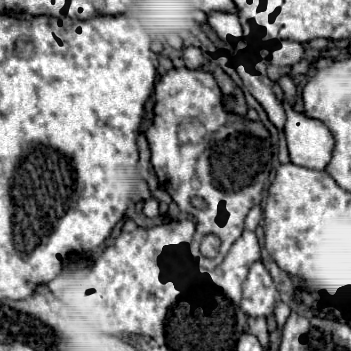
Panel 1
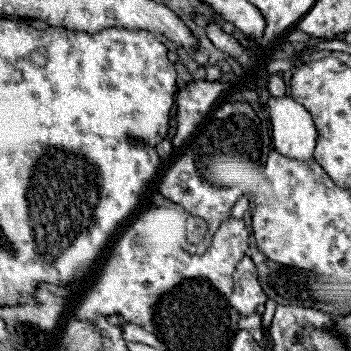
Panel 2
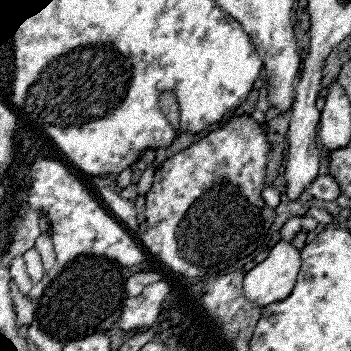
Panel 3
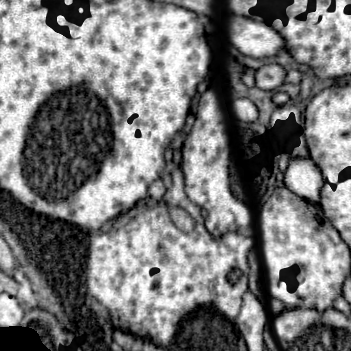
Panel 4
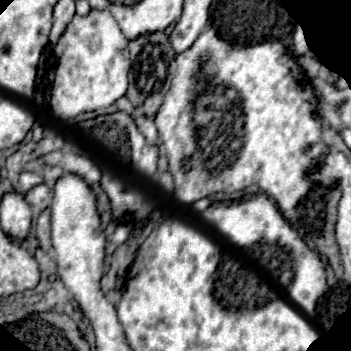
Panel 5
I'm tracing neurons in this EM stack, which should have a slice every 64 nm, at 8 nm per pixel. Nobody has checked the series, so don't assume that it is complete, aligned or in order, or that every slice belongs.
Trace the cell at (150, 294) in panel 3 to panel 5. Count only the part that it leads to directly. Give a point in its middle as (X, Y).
(188, 27)

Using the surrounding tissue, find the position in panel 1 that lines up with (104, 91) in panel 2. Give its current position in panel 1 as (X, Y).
(88, 80)

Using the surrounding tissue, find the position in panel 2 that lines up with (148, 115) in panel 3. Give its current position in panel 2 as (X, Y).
(132, 160)

